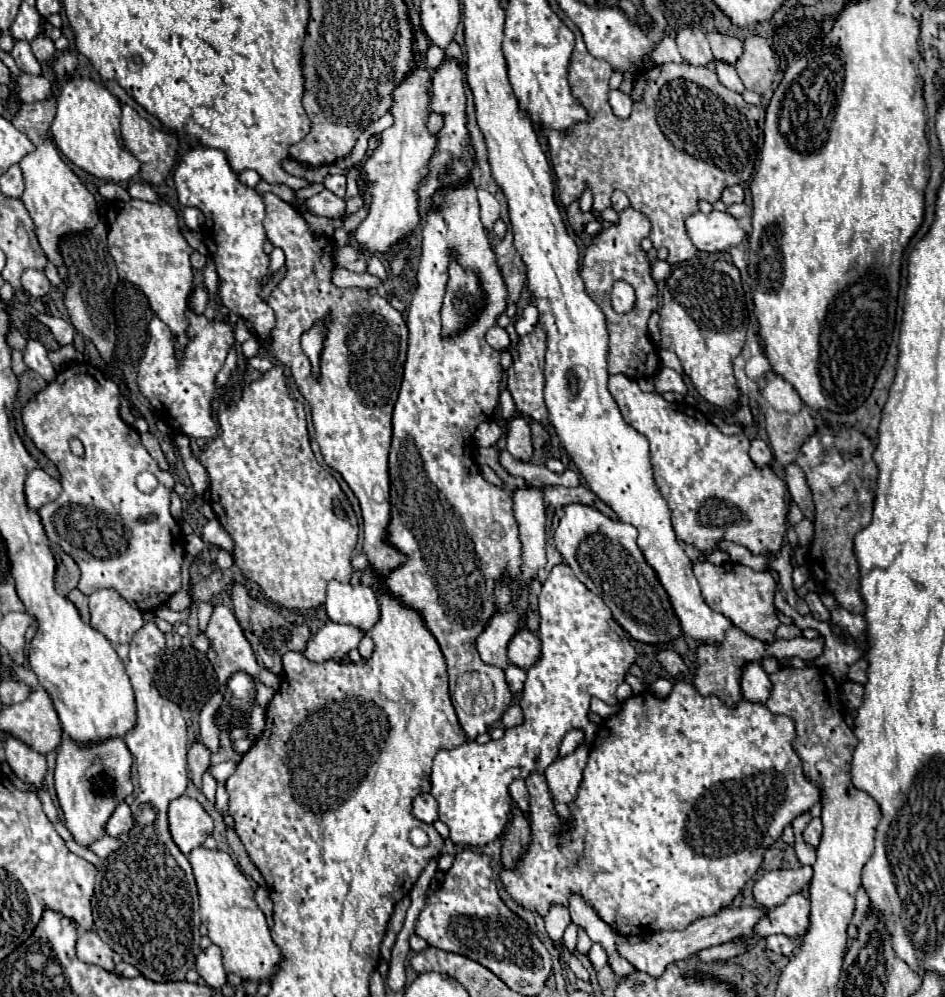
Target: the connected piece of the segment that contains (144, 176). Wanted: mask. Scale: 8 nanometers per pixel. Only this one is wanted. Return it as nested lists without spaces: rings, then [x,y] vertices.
[[[123,106],[121,136],[127,150],[141,162],[141,180],[161,184],[177,160],[175,136],[157,130],[131,106]]]

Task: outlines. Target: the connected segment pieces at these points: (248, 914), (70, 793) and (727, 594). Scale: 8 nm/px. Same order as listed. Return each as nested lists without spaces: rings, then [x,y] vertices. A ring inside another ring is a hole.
[[[199,846],[189,852],[189,862],[199,890],[201,922],[209,930],[209,938],[223,950],[223,966],[245,980],[269,978],[277,972],[281,950],[273,944],[263,912],[255,902],[255,890],[245,878],[231,856],[223,850],[209,850]]]
[[[61,734],[55,766],[55,790],[65,814],[65,826],[77,844],[89,846],[101,838],[105,834],[103,826],[109,820],[111,812],[133,792],[131,762],[133,756],[119,736],[101,742],[79,744],[67,734]]]
[[[707,560],[697,562],[693,566],[693,572],[699,580],[701,594],[703,594],[703,600],[707,602],[707,606],[711,606],[715,612],[721,612],[737,628],[741,628],[747,636],[753,636],[763,642],[773,640],[775,628],[779,626],[779,620],[775,616],[775,606],[773,606],[773,596],[775,596],[777,584],[769,572],[755,572],[737,562],[715,566]]]

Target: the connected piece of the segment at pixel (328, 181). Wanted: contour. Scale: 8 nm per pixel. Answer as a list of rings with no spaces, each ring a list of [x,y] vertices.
[[[327,176],[323,180],[323,184],[325,184],[327,190],[331,190],[333,194],[337,194],[339,198],[345,196],[345,176]]]

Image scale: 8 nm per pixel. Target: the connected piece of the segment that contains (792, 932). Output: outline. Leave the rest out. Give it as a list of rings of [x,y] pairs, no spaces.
[[[791,894],[783,904],[767,910],[751,934],[739,936],[733,942],[747,944],[749,938],[765,938],[772,934],[785,934],[789,938],[803,936],[807,926],[809,926],[809,900],[803,894]]]

